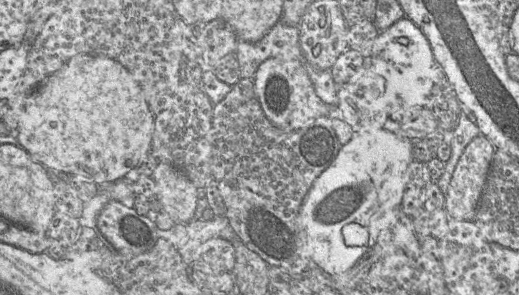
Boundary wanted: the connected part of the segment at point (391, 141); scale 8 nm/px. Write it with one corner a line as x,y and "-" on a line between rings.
405,16
388,29
380,31
372,49
370,65
363,65
359,72
354,75
353,79
345,85
338,87
338,109
341,111
342,120
350,125
354,135
347,144
340,146
335,160
314,181
300,207
296,219
296,234
300,239
300,246
303,247
303,256
328,275
337,276
352,269
369,250
372,250
377,243
381,231
388,226
397,209
401,208
403,194
407,187
407,170
414,158
412,154
412,140
401,135
400,122
406,112
414,108
423,108
425,105
433,86
433,70
436,66
437,63
427,38
422,30

